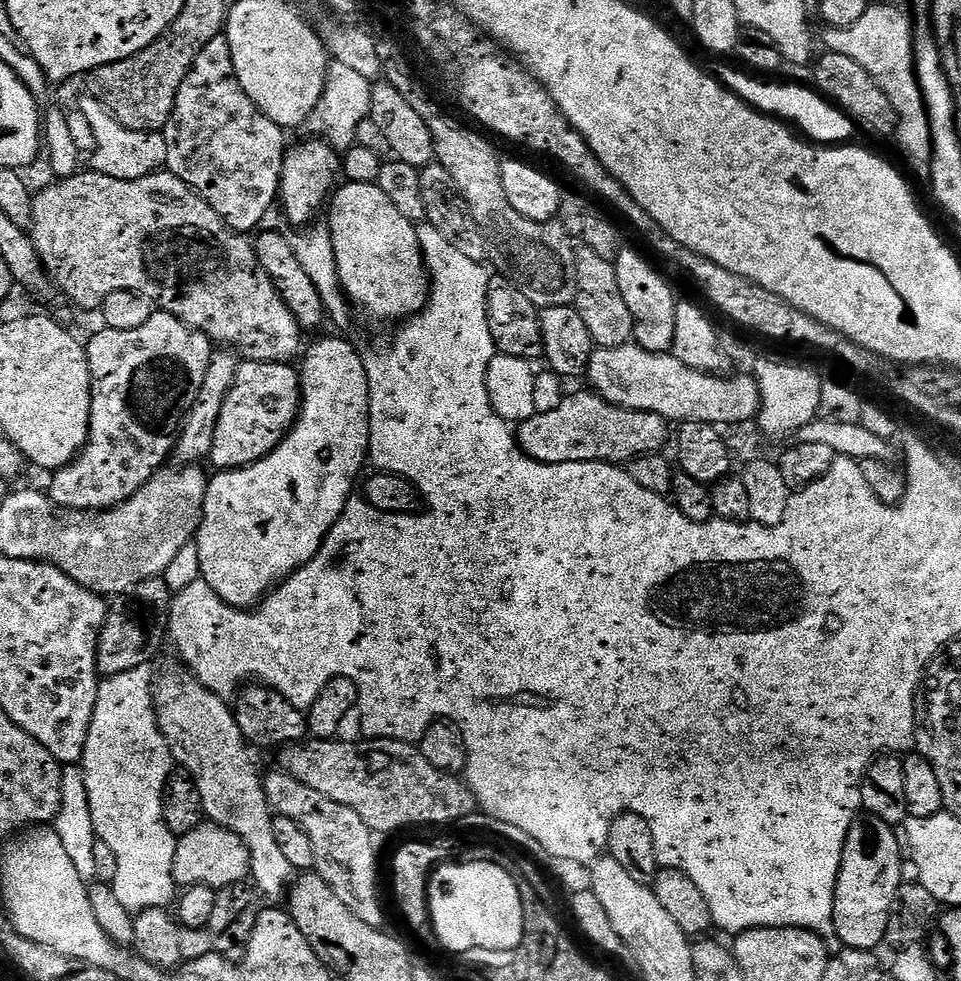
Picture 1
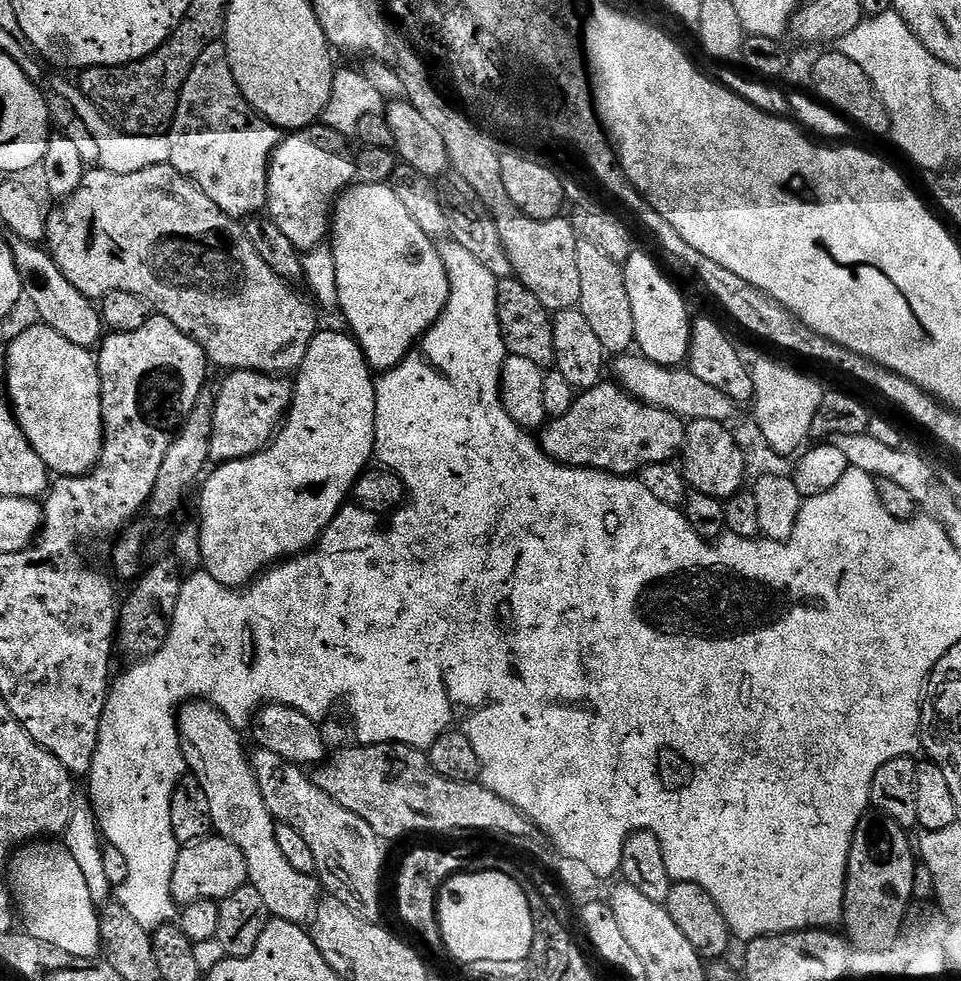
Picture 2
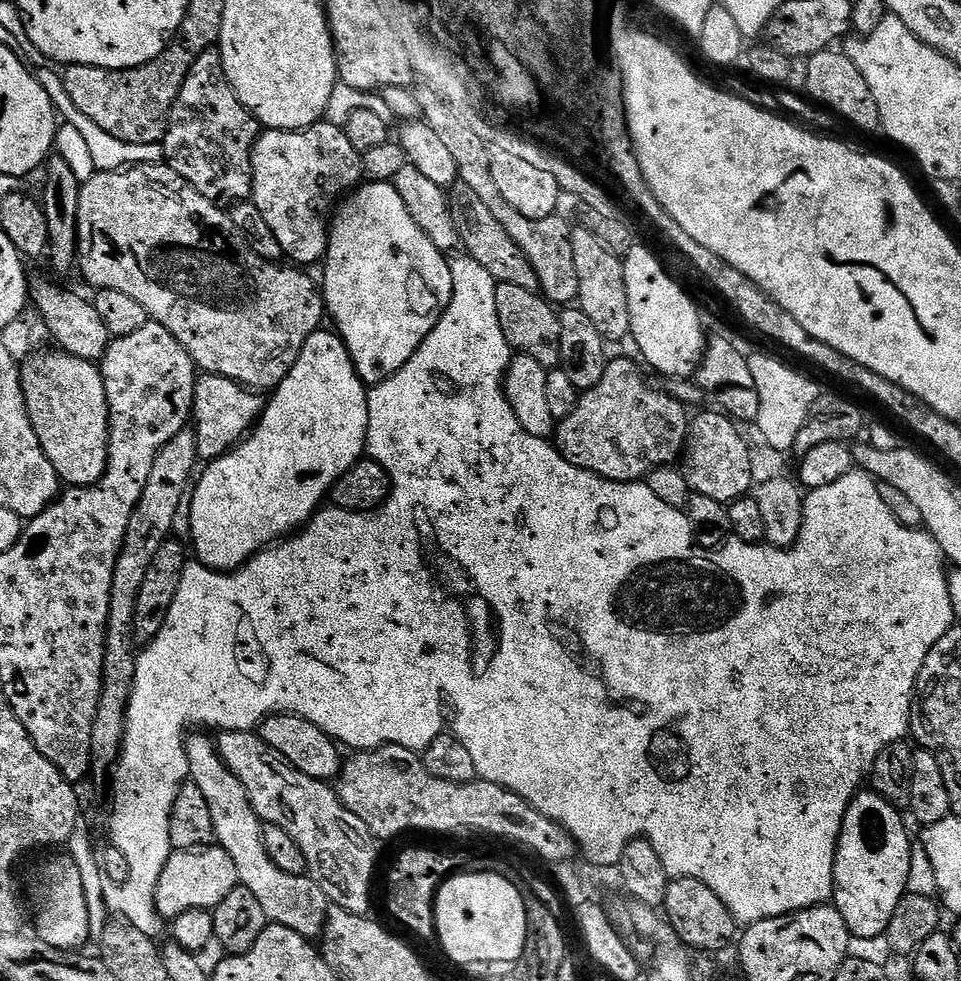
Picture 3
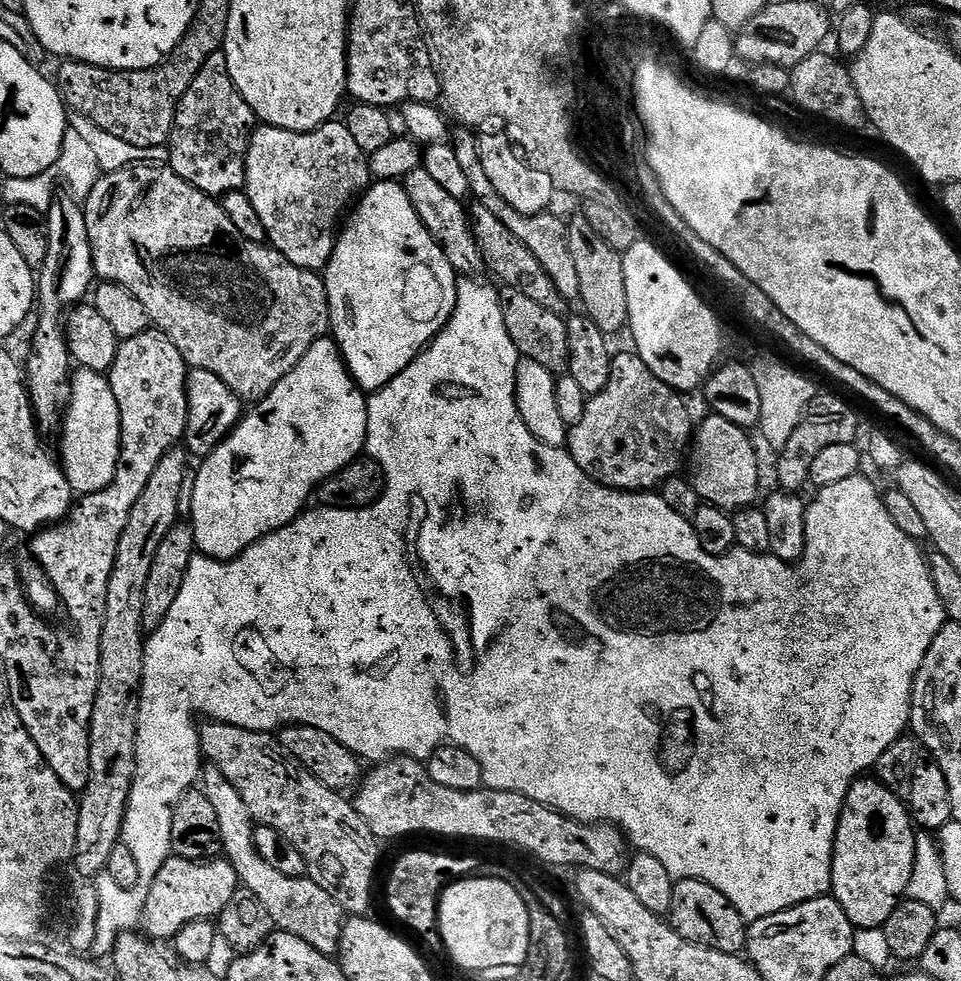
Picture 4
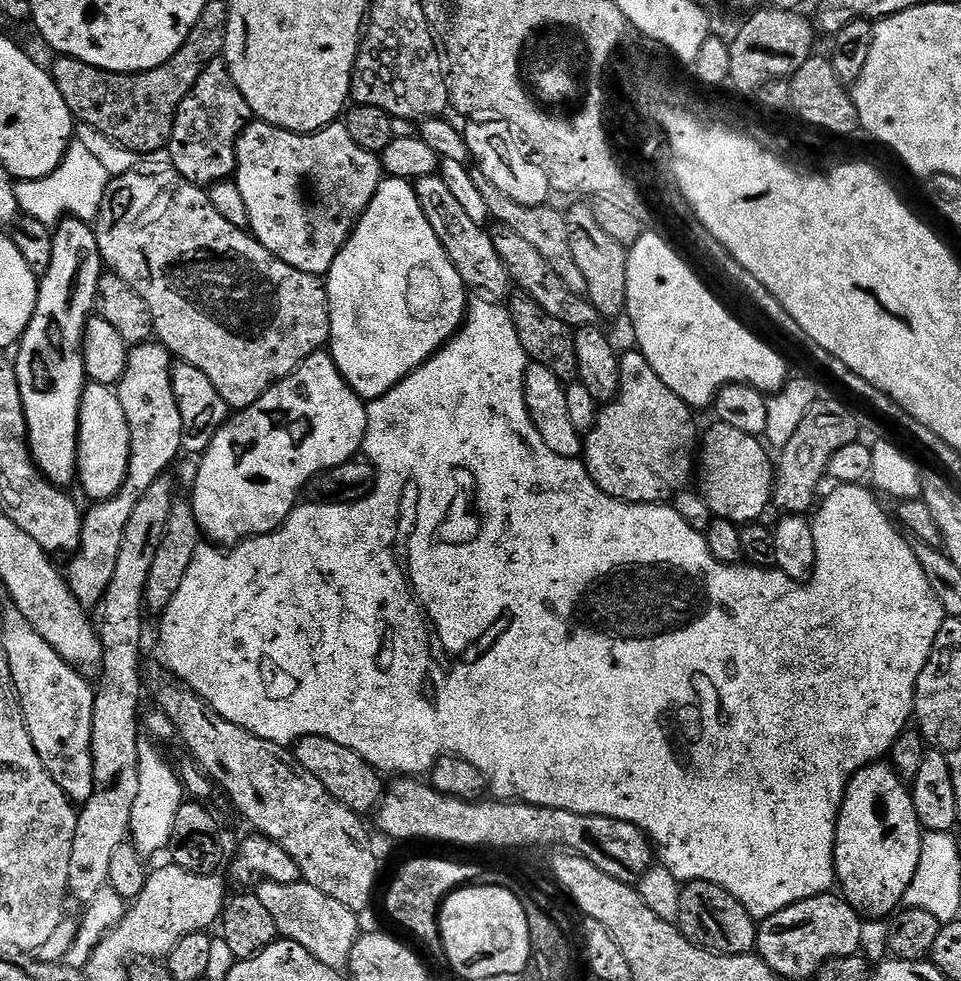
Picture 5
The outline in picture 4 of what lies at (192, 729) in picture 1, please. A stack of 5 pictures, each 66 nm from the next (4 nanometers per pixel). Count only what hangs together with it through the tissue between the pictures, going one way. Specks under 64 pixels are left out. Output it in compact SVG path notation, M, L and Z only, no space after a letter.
M208 766L202 772L202 791L210 798L210 806L214 806L214 814L218 814L219 845L223 855L234 866L236 879L243 891L252 896L270 914L273 925L281 932L294 934L294 938L302 938L302 942L310 942L314 950L324 956L335 957L340 950L340 935L344 929L346 913L326 890L307 878L290 878L286 874L278 874L270 862L266 862L258 854L256 843L252 841L254 821L246 810L241 795L226 782L226 778L217 768Z

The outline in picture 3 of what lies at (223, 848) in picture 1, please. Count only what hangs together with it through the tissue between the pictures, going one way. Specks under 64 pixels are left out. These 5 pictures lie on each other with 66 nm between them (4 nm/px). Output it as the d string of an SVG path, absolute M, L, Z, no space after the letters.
M219 846L199 850L174 850L158 878L156 887L157 912L165 921L172 921L178 914L186 914L191 908L215 910L240 884L238 870L234 870L234 858Z

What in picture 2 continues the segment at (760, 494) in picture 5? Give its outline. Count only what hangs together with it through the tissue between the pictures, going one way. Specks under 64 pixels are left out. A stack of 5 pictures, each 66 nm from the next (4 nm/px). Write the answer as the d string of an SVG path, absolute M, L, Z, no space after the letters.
M696 419L685 425L684 447L681 449L680 469L689 487L696 492L725 500L741 491L746 480L742 452L733 431L721 420Z

